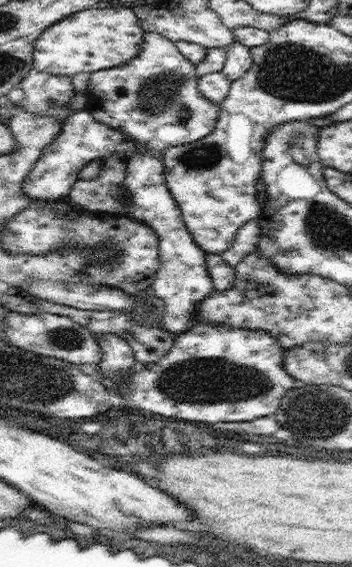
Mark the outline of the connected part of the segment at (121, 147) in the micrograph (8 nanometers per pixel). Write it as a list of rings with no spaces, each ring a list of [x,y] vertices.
[[[87,109],[71,114],[64,120],[57,138],[45,148],[33,170],[25,177],[22,184],[24,193],[30,199],[42,201],[67,198],[71,187],[79,180],[80,172],[88,163],[103,162],[110,154],[116,154],[126,163],[128,156],[147,154],[139,151],[137,144],[125,139],[126,136],[121,131],[95,120]]]

